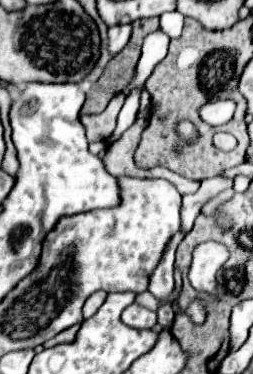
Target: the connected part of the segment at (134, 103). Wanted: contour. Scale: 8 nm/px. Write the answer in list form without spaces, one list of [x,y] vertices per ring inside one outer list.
[[[134,90],[134,92],[126,98],[126,102],[124,102],[124,106],[122,106],[122,110],[120,110],[120,116],[118,116],[118,126],[116,126],[116,130],[112,132],[112,136],[104,142],[106,146],[112,144],[112,142],[116,142],[116,140],[134,124],[136,114],[138,114],[138,108],[140,108],[140,90]]]

